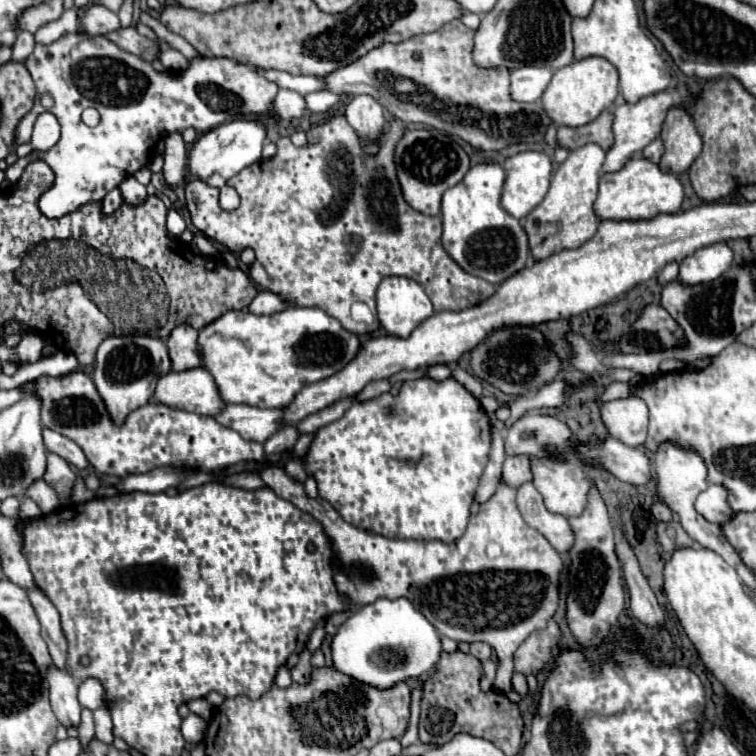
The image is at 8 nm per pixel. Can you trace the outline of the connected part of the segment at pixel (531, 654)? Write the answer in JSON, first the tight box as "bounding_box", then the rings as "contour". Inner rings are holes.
{"bounding_box":[515,621,561,675],"contour":[[[549,621],[545,629],[533,631],[515,651],[515,671],[529,675],[543,669],[549,661],[553,661],[557,647],[561,645],[561,631],[555,621]]]}

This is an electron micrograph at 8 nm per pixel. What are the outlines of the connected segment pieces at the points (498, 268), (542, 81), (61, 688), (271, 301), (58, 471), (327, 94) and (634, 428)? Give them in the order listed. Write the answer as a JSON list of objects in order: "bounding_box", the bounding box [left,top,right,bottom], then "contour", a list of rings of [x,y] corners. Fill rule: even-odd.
[{"bounding_box":[441,163,527,285],"contour":[[[477,163],[473,165],[467,175],[457,183],[455,187],[447,189],[443,193],[443,205],[441,205],[441,219],[443,219],[443,247],[445,251],[471,275],[479,275],[481,279],[487,279],[493,285],[503,283],[513,273],[521,271],[527,265],[527,233],[519,225],[519,219],[509,215],[501,207],[501,193],[505,183],[505,169],[499,163]]]},{"bounding_box":[511,67,551,103],"contour":[[[519,67],[519,71],[511,73],[511,99],[519,103],[537,101],[551,81],[551,75],[543,67]]]},{"bounding_box":[47,665,81,727],"contour":[[[55,665],[47,669],[47,679],[51,685],[51,707],[55,717],[65,727],[79,727],[81,705],[77,701],[77,679],[67,669],[57,669]]]},{"bounding_box":[249,291,291,315],"contour":[[[259,291],[257,297],[249,305],[249,311],[251,313],[265,313],[265,315],[269,315],[269,313],[275,313],[275,311],[283,311],[289,305],[291,305],[291,301],[279,297],[275,293],[271,293],[271,291]]]},{"bounding_box":[43,453,75,503],"contour":[[[49,453],[47,455],[47,475],[43,479],[57,489],[57,493],[61,495],[61,503],[67,503],[67,495],[71,493],[73,483],[75,483],[75,471],[71,469],[71,465],[59,455]]]},{"bounding_box":[307,91,349,113],"contour":[[[317,91],[307,95],[307,107],[313,113],[327,113],[331,107],[349,101],[347,93],[333,93],[333,91]]]},{"bounding_box":[601,395,649,447],"contour":[[[637,395],[603,403],[601,415],[603,423],[607,423],[607,429],[611,431],[611,437],[631,447],[639,447],[645,443],[649,409],[645,401],[639,399]]]}]

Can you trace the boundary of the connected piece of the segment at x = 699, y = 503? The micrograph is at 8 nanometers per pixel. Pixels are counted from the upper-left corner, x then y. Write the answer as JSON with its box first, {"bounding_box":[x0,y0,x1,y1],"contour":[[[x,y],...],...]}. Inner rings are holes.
{"bounding_box":[695,485,735,525],"contour":[[[709,485],[705,491],[701,491],[695,501],[695,511],[715,525],[723,525],[735,515],[727,503],[727,489],[723,485]]]}

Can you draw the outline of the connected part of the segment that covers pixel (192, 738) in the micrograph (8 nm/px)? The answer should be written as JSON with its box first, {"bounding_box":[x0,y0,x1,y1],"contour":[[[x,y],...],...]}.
{"bounding_box":[181,713,207,743],"contour":[[[191,713],[191,715],[183,721],[183,725],[181,725],[181,733],[183,733],[185,741],[189,741],[189,743],[199,743],[199,741],[203,741],[205,729],[207,729],[207,721],[201,719],[201,717],[195,715],[195,713]]]}

